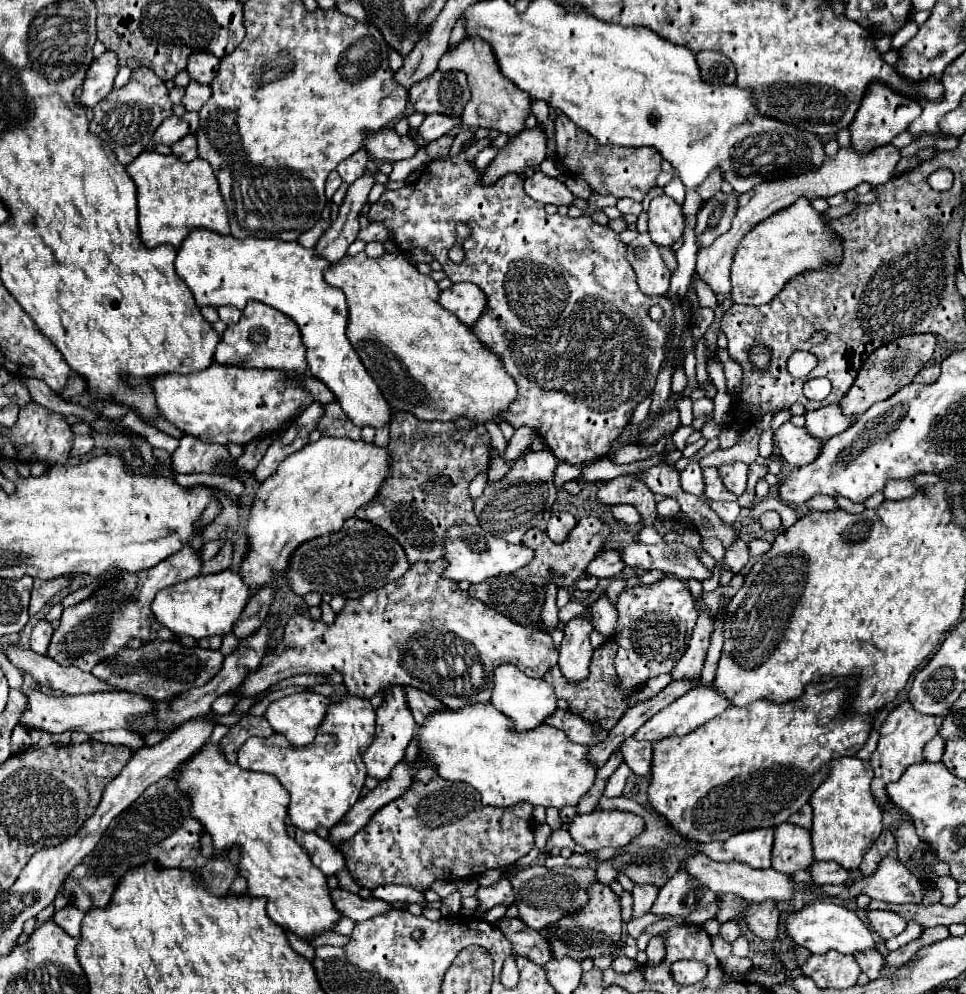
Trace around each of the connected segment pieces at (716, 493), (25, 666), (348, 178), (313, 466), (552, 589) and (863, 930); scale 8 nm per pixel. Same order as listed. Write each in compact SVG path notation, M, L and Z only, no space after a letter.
M704 468L704 480L706 480L706 490L704 496L708 500L713 501L736 501L738 497L732 492L728 492L728 488L724 486L722 478L720 478L720 470L718 468Z
M4 644L2 654L22 672L30 674L40 686L60 690L64 694L88 694L112 690L90 672L82 672L76 666L58 666L52 658L36 654L30 648L18 644Z
M362 148L362 150L354 152L350 158L342 160L336 170L338 170L340 178L342 178L346 184L352 184L356 178L362 176L362 170L366 170L366 162L368 162L368 154L366 154L366 150Z
M322 436L318 442L306 444L302 450L290 454L286 462L282 462L278 470L260 484L254 506L250 510L250 518L246 524L246 532L250 536L250 552L240 566L240 576L250 586L250 590L268 584L272 572L282 574L288 566L292 550L296 550L300 544L328 532L338 532L342 524L356 514L358 508L366 506L366 502L372 502L388 478L390 464L392 458L386 446L334 436Z
M552 582L544 584L546 588L546 604L542 608L542 620L548 628L554 628L558 624L558 606L556 606L556 586Z
M814 902L810 906L804 906L798 912L792 912L786 918L786 932L794 942L808 948L812 954L822 954L826 950L838 950L842 954L854 956L858 952L876 948L876 940L870 928L858 918L858 914L834 902Z

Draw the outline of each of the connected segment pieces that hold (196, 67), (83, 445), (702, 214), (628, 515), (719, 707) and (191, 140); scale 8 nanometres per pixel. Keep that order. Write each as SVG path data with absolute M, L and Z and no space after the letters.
M194 52L188 58L186 70L188 70L192 80L196 80L200 84L210 84L214 80L214 76L218 74L218 66L220 66L220 60L214 54Z
M74 436L74 444L72 444L72 458L84 456L94 448L94 440L92 436Z
M718 192L712 200L708 200L700 212L698 212L698 220L696 220L696 242L698 248L706 248L710 246L720 234L724 234L726 230L730 230L732 226L732 218L736 214L736 196L734 194L722 194Z
M629 504L612 505L612 515L619 521L626 524L637 524L641 521L641 516L637 510Z
M714 684L696 686L696 688L688 690L684 696L680 696L678 700L674 700L674 702L672 702L670 706L666 706L664 710L660 710L660 712L658 712L654 718L650 718L646 724L642 724L642 726L636 730L634 738L636 738L636 740L656 742L656 740L662 740L662 738L672 736L672 734L678 734L678 736L688 734L688 732L692 732L694 728L698 728L700 724L708 722L710 718L722 714L728 706L730 706L730 700L728 700L724 694L720 694Z
M190 134L186 138L182 138L180 142L172 144L172 154L178 156L184 162L192 162L194 158L198 158L198 144L196 144L196 136Z

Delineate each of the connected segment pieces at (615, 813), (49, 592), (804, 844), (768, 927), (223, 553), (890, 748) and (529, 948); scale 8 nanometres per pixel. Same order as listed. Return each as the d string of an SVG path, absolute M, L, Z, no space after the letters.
M594 810L590 814L584 816L574 816L570 820L570 836L574 838L576 844L584 846L586 850L600 850L600 848L622 848L628 846L636 836L640 836L644 832L644 818L632 812L624 812L624 810Z
M54 578L48 582L36 580L32 588L32 598L30 598L30 610L28 610L30 616L36 616L50 602L50 598L68 584L70 584L70 578Z
M784 822L774 830L774 854L772 868L784 874L794 874L802 868L810 868L814 862L810 830Z
M766 902L766 906L748 906L744 918L756 936L774 944L782 940L780 926L778 926L780 912L774 902Z
M226 542L226 544L222 544L222 548L220 548L220 552L212 558L212 560L208 560L208 562L204 562L202 564L202 574L206 576L206 574L216 574L216 572L222 572L222 570L226 570L226 568L230 568L230 564L232 564L232 556L233 556L233 545L230 542Z
M910 702L900 704L896 710L892 710L888 714L888 718L884 720L882 728L880 728L880 742L878 748L874 750L870 764L874 768L874 780L872 780L872 794L878 802L882 802L882 806L890 806L892 800L886 792L886 784L898 780L904 770L912 764L924 762L924 746L938 734L942 724L940 716L924 716L920 712L914 710L914 706Z
M502 916L498 920L498 928L506 934L506 938L510 938L510 942L514 942L514 950L518 950L518 954L526 954L540 966L552 960L550 942L540 932L530 930L530 926L526 926L522 920Z

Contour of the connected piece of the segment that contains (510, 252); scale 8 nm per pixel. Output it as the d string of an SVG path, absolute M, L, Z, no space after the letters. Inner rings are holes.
M466 140L462 144L462 152L456 154L456 156L448 154L444 158L432 160L424 168L424 172L422 172L422 176L418 178L416 184L404 184L402 188L396 188L396 190L386 188L382 192L382 196L378 198L378 202L374 202L370 206L368 220L384 224L388 228L388 232L390 232L392 242L398 246L398 250L402 254L406 254L406 252L410 252L414 248L424 248L442 264L444 272L448 274L448 278L452 282L474 282L476 286L480 286L486 292L486 298L488 298L486 310L484 310L482 318L472 326L472 330L490 350L494 350L502 358L506 370L510 372L510 376L514 376L514 380L518 384L518 402L514 402L514 406L510 406L510 418L504 418L504 420L508 420L514 428L520 428L520 426L534 428L544 438L544 442L552 450L552 454L556 458L562 458L562 460L570 462L570 464L584 464L584 462L598 460L598 458L606 456L612 450L614 442L618 442L620 434L626 428L626 424L630 422L636 406L654 392L654 386L656 386L656 380L658 380L662 364L668 360L672 370L676 370L678 366L684 364L686 354L690 350L694 350L694 338L692 338L692 332L690 332L690 320L686 318L686 314L682 310L682 302L674 302L668 296L650 298L638 288L634 268L626 260L626 244L620 240L620 236L610 226L600 226L590 216L580 216L580 218L570 218L570 216L562 216L562 214L548 216L544 212L544 204L542 202L534 202L524 192L524 178L518 176L518 174L506 174L506 176L498 178L494 184L484 184L482 182L484 170L476 168L474 162L470 162L466 158L466 150L474 142L476 140ZM460 222L470 228L470 236L462 242L462 250L464 250L466 258L460 264L454 264L454 262L448 260L448 250L458 242L456 224L460 224ZM654 304L660 304L664 308L664 316L662 316L660 322L654 322L648 316L648 308L654 306Z

